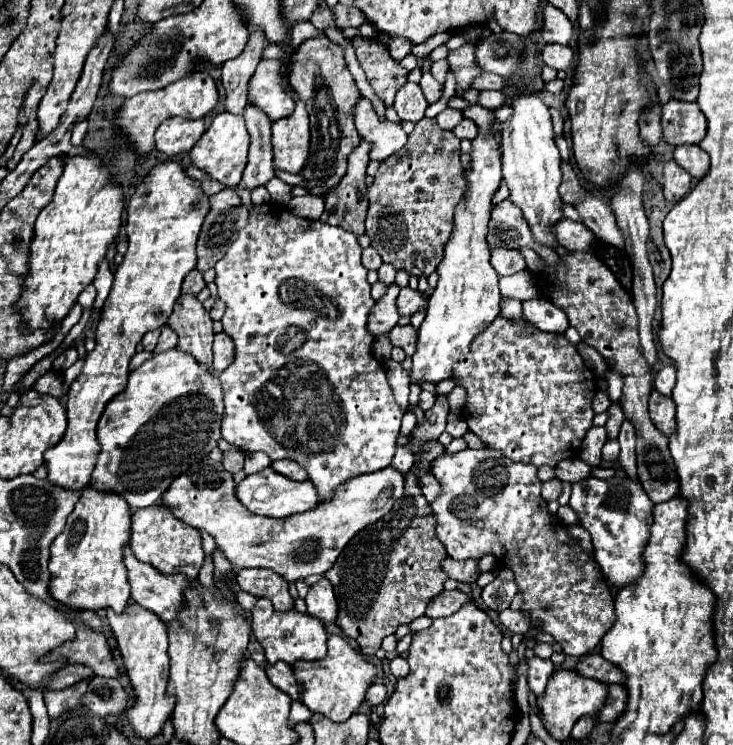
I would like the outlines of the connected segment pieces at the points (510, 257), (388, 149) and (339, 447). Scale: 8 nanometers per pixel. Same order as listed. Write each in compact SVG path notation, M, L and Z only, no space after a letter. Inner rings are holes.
M506 248L492 250L492 266L500 276L510 276L526 270L526 262L522 254L518 250L506 250Z
M360 98L356 104L356 128L358 134L370 142L370 158L382 162L390 154L398 152L400 148L406 146L406 132L398 122L390 122L386 118L378 118L374 108L370 106L370 100Z
M262 204L262 206L252 208L248 224L238 232L238 238L232 242L226 256L214 266L218 298L226 302L226 314L222 316L222 326L236 346L234 362L220 374L220 382L224 390L224 404L226 404L224 416L222 416L222 438L240 450L248 450L248 452L262 450L272 460L288 458L288 460L298 462L310 474L310 480L314 482L320 498L328 498L338 484L354 476L370 474L370 472L390 466L396 452L396 436L398 436L400 420L402 420L402 410L394 400L392 388L386 380L386 372L382 364L370 352L374 336L366 330L366 320L368 320L370 308L374 306L374 300L370 296L370 284L366 282L366 268L360 262L360 254L362 254L362 248L356 242L356 236L350 234L348 230L342 230L340 226L328 226L320 220L298 218L278 204Z

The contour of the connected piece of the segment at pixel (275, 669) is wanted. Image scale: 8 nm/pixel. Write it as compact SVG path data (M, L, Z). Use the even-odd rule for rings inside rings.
M276 662L276 664L268 664L266 666L266 674L270 678L270 682L280 688L282 692L286 692L292 700L298 700L300 692L298 692L298 684L296 678L292 674L292 668L286 662Z

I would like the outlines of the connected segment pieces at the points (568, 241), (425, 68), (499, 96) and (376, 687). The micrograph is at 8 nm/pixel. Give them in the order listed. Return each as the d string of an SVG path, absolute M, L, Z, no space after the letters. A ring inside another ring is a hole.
M564 218L562 222L558 222L558 226L554 226L554 238L558 238L558 244L568 248L570 252L594 248L594 234L590 234L590 230L586 230L582 222Z
M429 56L424 58L421 70L423 76L419 85L422 88L423 94L428 104L433 104L437 102L442 96L443 87L435 79L433 79L432 75L430 74Z
M484 90L480 92L480 98L478 98L478 104L484 106L484 108L498 108L498 106L504 106L506 104L506 98L502 92L494 92L494 90Z
M372 684L366 692L366 702L370 706L376 706L376 704L382 704L386 700L386 686L384 684Z

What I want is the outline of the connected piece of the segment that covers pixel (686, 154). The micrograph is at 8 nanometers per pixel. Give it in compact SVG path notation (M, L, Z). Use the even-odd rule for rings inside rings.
M676 146L674 160L682 168L686 168L696 180L706 176L708 168L710 168L710 158L700 146Z

